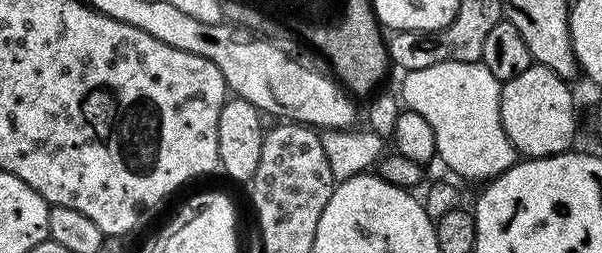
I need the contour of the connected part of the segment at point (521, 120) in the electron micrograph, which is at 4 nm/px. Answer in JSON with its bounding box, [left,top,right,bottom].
[500,64,578,159]

